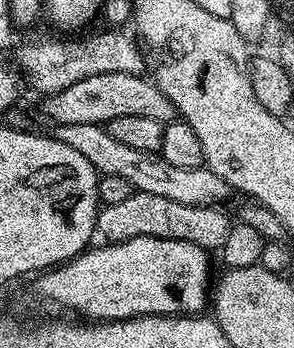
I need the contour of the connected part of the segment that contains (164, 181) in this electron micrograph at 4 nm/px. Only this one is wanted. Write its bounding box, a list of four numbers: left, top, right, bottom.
[53,124,232,207]

